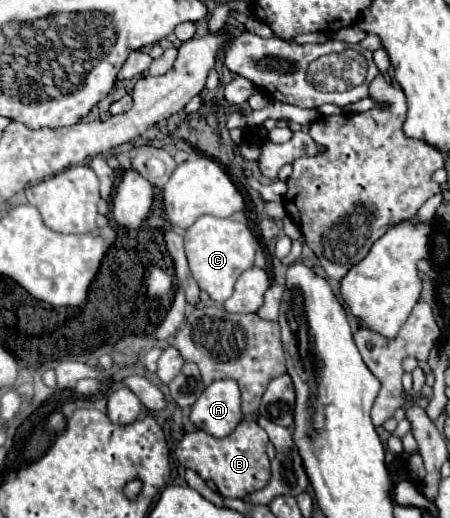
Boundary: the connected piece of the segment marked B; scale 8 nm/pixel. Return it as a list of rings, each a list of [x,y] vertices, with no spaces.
[[[242,420],[226,438],[212,438],[204,430],[184,434],[176,448],[176,458],[184,468],[198,472],[202,478],[214,480],[228,498],[244,498],[254,490],[262,490],[270,480],[270,459],[266,454],[268,434],[254,420]]]

